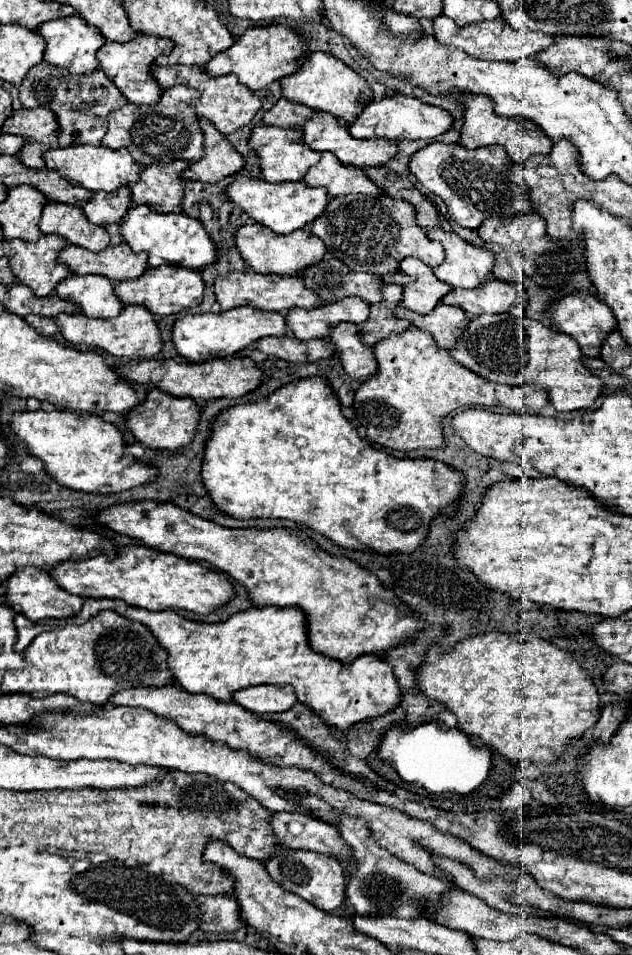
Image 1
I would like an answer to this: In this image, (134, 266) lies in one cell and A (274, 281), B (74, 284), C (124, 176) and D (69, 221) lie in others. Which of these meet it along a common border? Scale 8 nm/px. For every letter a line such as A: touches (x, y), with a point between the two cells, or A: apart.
A: apart
B: touches (95, 273)
C: apart
D: touches (89, 249)

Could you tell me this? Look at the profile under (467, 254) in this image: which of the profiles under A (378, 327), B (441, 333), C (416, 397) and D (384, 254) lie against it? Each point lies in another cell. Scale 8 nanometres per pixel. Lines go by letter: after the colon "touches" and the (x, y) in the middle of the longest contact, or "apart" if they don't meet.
A: apart
B: apart
C: apart
D: touches (440, 245)

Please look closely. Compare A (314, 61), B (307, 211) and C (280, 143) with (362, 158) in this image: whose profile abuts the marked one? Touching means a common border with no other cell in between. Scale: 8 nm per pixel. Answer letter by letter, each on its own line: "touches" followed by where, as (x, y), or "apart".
A: touches (333, 115)
B: apart
C: touches (307, 143)

